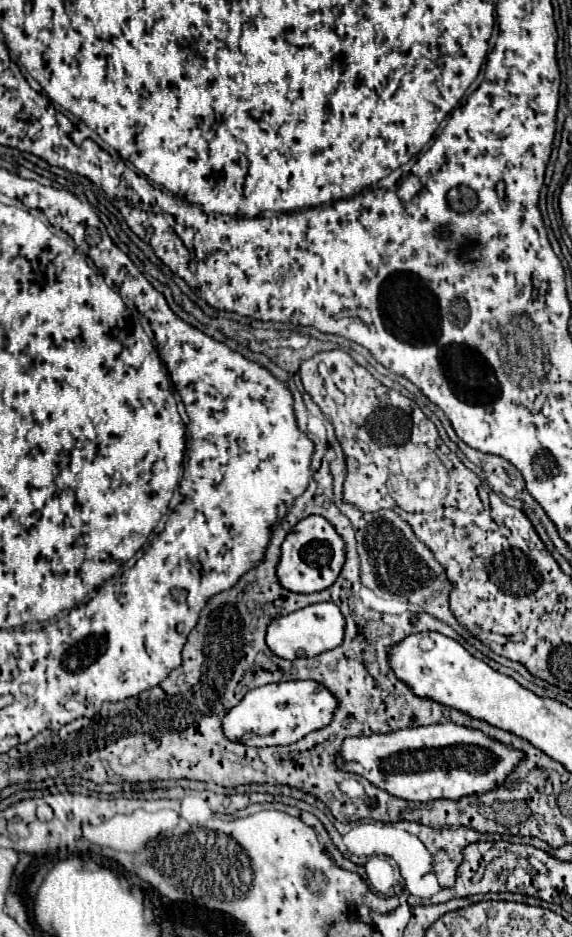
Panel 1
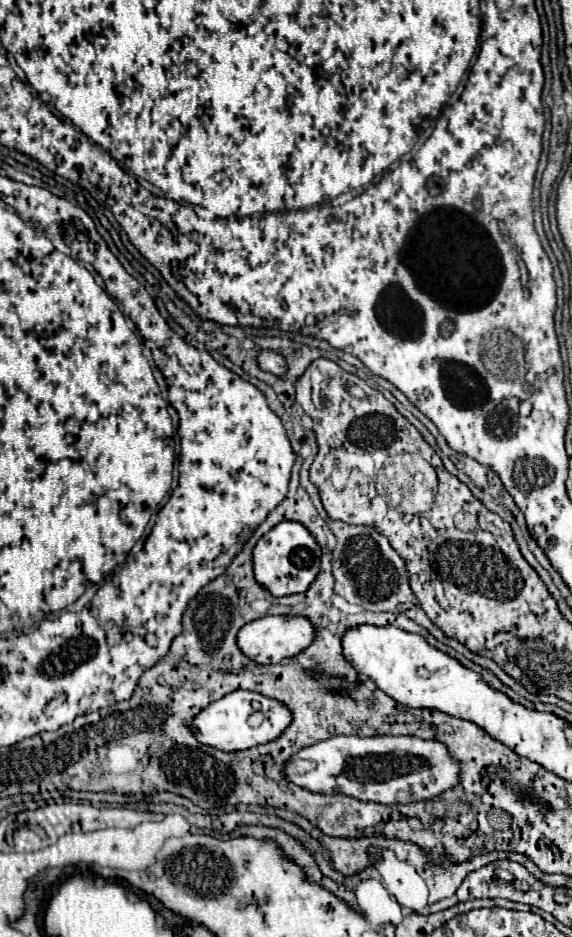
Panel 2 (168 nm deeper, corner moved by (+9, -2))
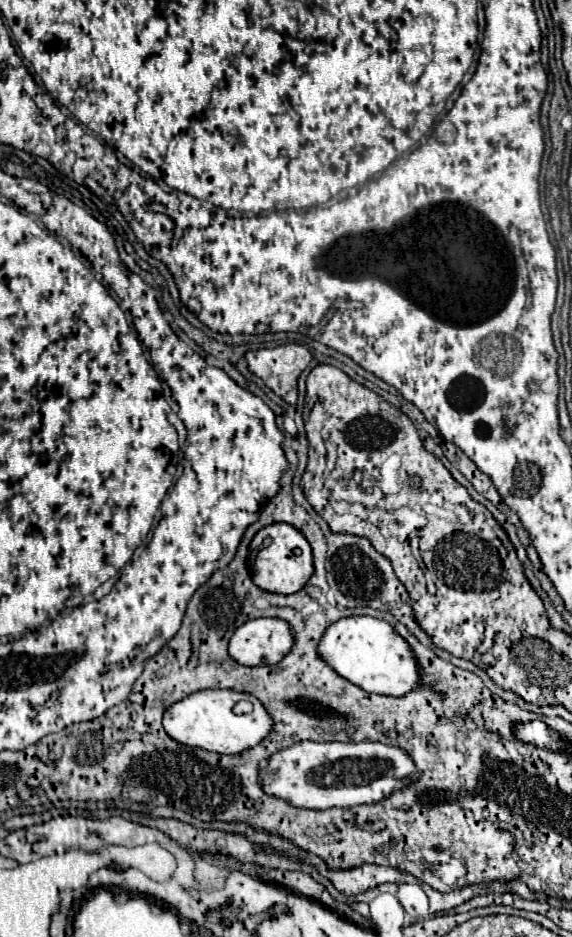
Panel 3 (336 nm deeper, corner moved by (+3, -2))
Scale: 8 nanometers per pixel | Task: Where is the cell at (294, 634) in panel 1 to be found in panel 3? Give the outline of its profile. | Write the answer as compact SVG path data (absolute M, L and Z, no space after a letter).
M255 618L235 630L229 652L245 666L265 666L281 662L293 648L291 626L281 618Z

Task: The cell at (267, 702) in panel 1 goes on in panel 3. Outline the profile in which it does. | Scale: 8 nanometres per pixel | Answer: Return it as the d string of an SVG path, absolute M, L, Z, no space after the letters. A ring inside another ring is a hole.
M201 690L195 692L179 702L175 702L163 716L163 726L167 734L173 740L179 740L181 744L193 746L193 748L203 748L209 752L219 752L219 754L241 754L253 746L257 746L263 738L269 736L273 730L273 718L265 710L265 706L251 694L245 692L235 692L235 690ZM239 700L249 700L253 702L253 712L251 714L235 714L233 706Z

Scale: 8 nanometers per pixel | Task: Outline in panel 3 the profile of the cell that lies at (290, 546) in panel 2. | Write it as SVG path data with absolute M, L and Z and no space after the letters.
M271 524L255 534L249 546L251 554L251 574L253 582L275 594L295 594L313 576L313 550L307 538L291 524Z

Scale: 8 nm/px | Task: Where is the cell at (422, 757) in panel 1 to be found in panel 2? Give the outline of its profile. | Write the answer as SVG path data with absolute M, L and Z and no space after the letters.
M331 736L299 750L285 766L285 778L315 794L345 794L361 802L411 804L433 798L459 780L459 764L447 746L413 736Z

